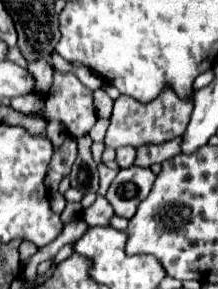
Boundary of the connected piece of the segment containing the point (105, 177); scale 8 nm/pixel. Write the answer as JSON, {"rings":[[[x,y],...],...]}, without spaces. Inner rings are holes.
{"rings":[[[100,162],[100,190],[98,190],[98,194],[100,194],[100,196],[104,196],[104,194],[106,194],[106,188],[108,188],[108,186],[110,186],[110,182],[114,180],[116,172],[118,172],[118,170],[108,168],[104,162]]]}

